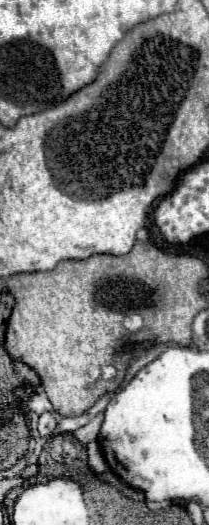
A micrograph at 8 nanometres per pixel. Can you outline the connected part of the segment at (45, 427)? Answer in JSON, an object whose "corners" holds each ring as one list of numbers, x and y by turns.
{"corners":[[44,411,40,415,40,421,38,421,38,433,42,437,52,437,54,435,54,429,56,429,56,421,54,421,54,415]]}

